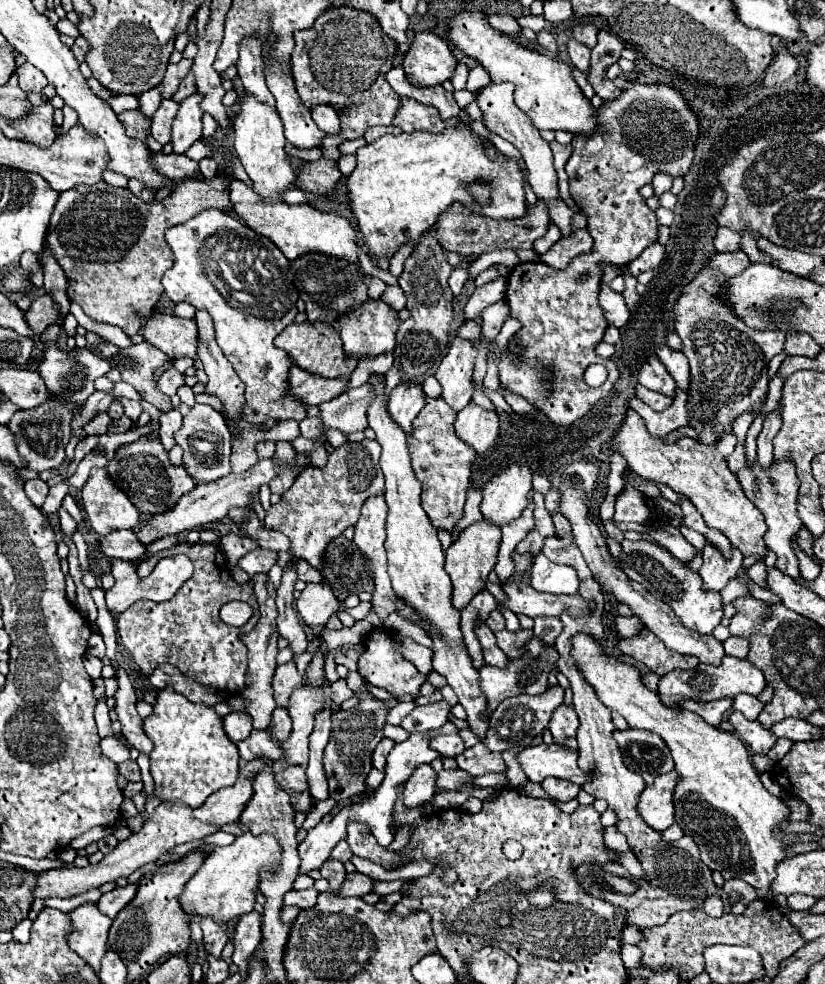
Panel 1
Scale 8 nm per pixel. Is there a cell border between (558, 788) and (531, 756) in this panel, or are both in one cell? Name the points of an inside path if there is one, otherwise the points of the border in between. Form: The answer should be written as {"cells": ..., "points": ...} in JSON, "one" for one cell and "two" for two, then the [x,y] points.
{"cells":"two","points":[[540,783],[546,777],[557,777],[558,779],[565,779],[581,786]]}

